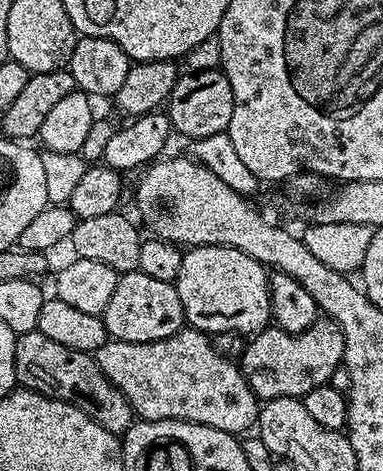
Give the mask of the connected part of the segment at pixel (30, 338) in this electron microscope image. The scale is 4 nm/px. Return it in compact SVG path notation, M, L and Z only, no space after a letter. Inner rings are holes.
M29 331L18 336L16 341L16 377L25 390L47 395L50 399L59 399L79 407L92 417L108 433L116 436L126 434L136 421L134 410L130 407L128 397L104 377L100 365L89 351L68 349L68 345L59 345L39 331Z

